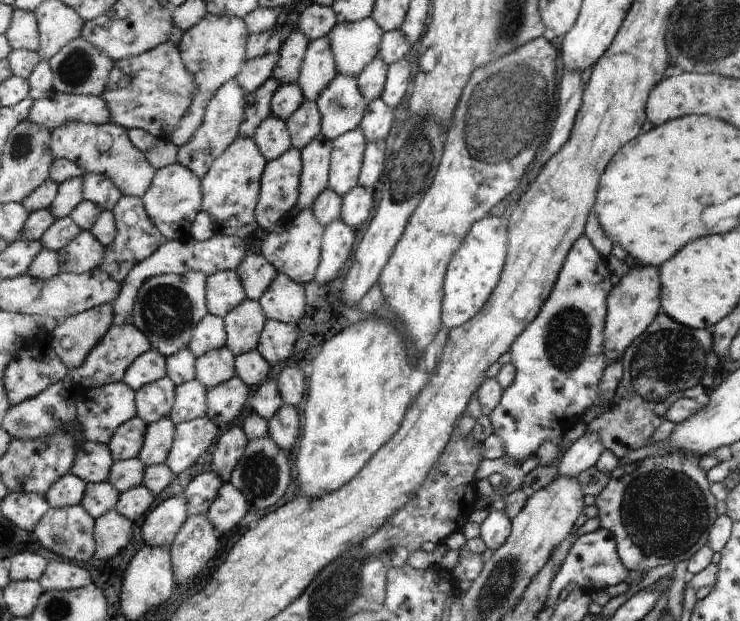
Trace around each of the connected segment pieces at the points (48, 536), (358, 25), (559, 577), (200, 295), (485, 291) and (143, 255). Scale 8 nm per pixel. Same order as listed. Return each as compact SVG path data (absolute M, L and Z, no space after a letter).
M83 505L67 508L53 508L47 516L44 516L42 524L36 528L36 535L40 543L64 559L88 562L96 558L98 543L96 541L97 520L91 516L91 512Z
M372 16L357 22L337 23L327 36L338 73L352 78L363 73L379 55L384 34Z
M598 528L595 532L582 534L576 538L568 556L566 556L564 563L550 584L545 605L557 604L559 595L570 582L575 582L579 588L589 593L600 592L623 582L631 582L630 572L623 566L623 562L619 558L618 540L615 539L615 535L610 530Z
M188 271L187 274L167 273L154 276L143 283L132 321L151 339L165 358L188 347L196 326L208 313L206 303L206 274Z
M488 216L472 224L460 248L454 252L447 267L443 284L443 325L448 330L468 322L476 316L490 298L506 263L508 232L504 222L496 216Z
M126 195L122 198L122 202L120 202L118 208L113 212L116 214L116 219L118 220L120 234L116 238L116 242L108 247L108 254L106 254L106 260L104 260L101 270L110 272L118 282L125 284L131 271L137 265L157 254L160 246L164 242L167 242L167 240L164 239L159 227L156 226L151 215L148 213L144 198Z

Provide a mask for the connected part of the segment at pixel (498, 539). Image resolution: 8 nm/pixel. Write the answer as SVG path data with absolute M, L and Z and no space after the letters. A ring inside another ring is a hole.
M501 504L489 509L488 516L479 525L480 538L490 550L496 551L511 534L511 519Z

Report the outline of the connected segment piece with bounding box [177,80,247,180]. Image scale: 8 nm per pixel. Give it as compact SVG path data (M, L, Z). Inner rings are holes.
M234 80L220 87L214 94L214 98L207 104L200 128L194 132L194 136L184 146L179 148L177 163L188 168L198 179L202 180L214 160L239 136L240 126L246 114L246 95L246 90Z

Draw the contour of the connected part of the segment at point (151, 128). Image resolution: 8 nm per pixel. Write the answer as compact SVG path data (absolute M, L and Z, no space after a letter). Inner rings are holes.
M167 41L141 56L116 62L103 98L112 112L112 124L128 130L143 129L158 139L168 139L174 130L180 128L180 121L190 108L194 92L195 78L184 67L178 44ZM124 76L131 78L128 86L120 86L118 82L118 78Z

